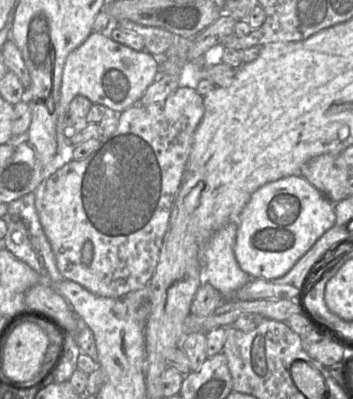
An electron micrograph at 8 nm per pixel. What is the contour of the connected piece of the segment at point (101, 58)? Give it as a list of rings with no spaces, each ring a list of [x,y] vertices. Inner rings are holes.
[[[92,32],[82,45],[67,56],[64,64],[56,119],[57,153],[65,146],[67,138],[63,133],[64,115],[69,111],[69,105],[76,96],[82,95],[93,104],[104,105],[112,111],[122,113],[140,101],[159,75],[157,57],[145,50],[136,51],[115,42],[102,33]]]

